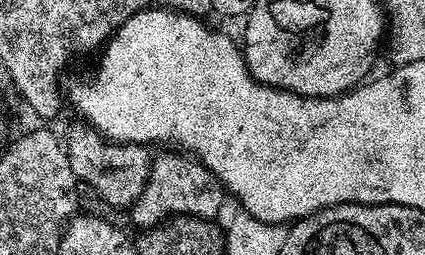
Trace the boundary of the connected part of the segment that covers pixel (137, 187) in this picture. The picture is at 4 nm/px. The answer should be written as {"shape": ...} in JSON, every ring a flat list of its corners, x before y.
{"shape":[[79,122,76,128,69,129,65,135,65,147,76,181,93,186,112,209,130,209,143,193,149,171,148,149,144,145,112,142,86,123]]}

